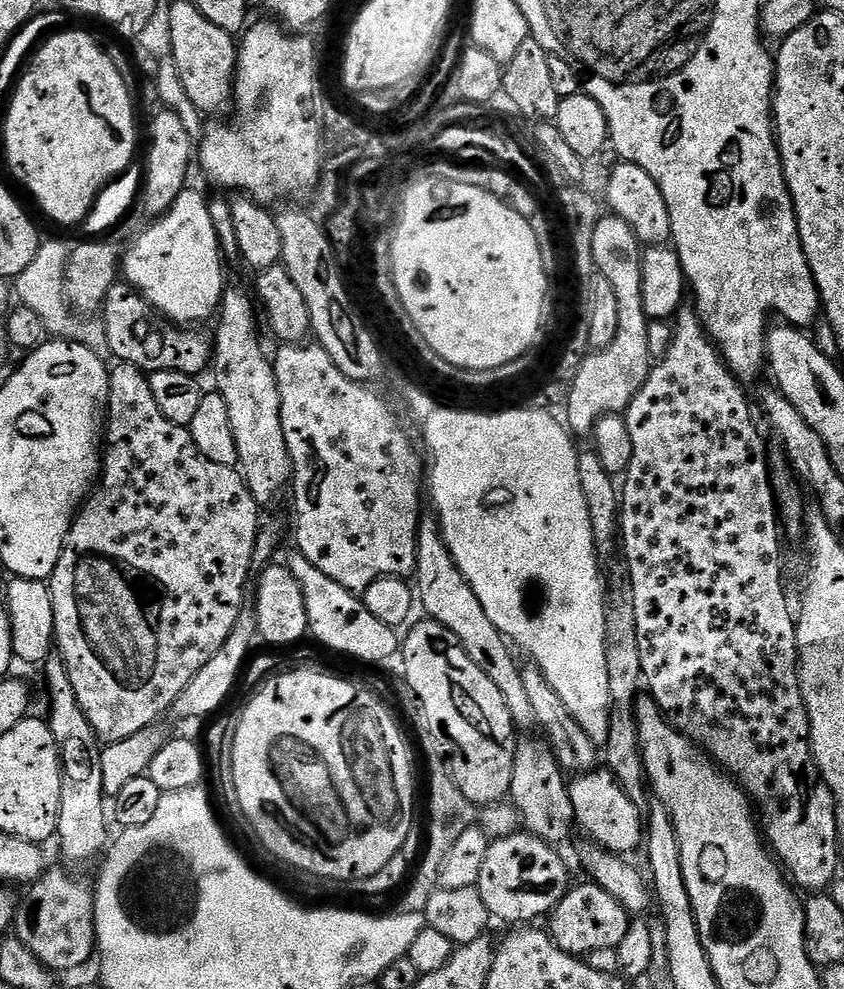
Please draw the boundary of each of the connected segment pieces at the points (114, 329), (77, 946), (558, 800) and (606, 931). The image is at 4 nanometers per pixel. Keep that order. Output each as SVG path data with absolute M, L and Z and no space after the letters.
M118 282L108 291L102 305L102 323L108 339L108 352L116 355L117 361L138 366L146 374L174 370L182 374L199 377L200 372L209 371L214 360L214 340L196 326L177 326L170 320L165 320L139 292L133 290L127 283Z
M49 867L27 892L26 898L22 898L17 907L14 932L45 968L57 973L74 970L84 965L91 954L93 957L96 950L96 919L93 916L95 891L90 882L88 884L78 876L67 874L62 868Z
M521 739L517 743L510 800L520 814L523 831L531 832L533 836L542 838L548 844L560 846L572 828L574 829L576 815L570 802L565 773L554 758L552 749L543 739Z
M584 882L581 888L573 887L550 913L550 935L552 941L571 956L587 957L594 950L615 948L626 936L630 923L630 914L606 890L596 884Z

